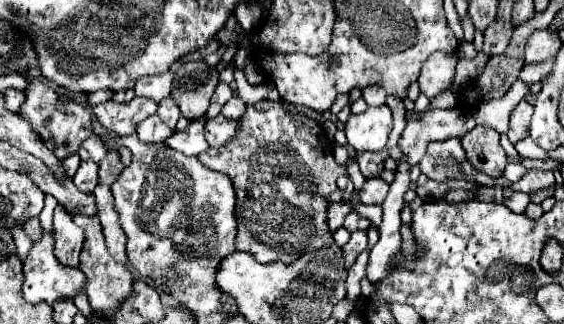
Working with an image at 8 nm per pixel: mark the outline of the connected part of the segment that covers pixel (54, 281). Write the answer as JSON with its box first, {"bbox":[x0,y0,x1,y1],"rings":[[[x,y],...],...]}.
{"bbox":[23,196,87,304],"rings":[[[45,196],[45,208],[39,214],[41,226],[43,226],[43,240],[33,244],[27,260],[23,262],[23,272],[25,272],[25,282],[23,282],[23,296],[27,302],[31,304],[39,304],[39,302],[47,302],[47,304],[55,304],[63,298],[75,298],[79,292],[83,292],[85,284],[87,284],[87,276],[79,270],[79,268],[63,268],[63,264],[55,258],[53,254],[53,238],[51,238],[51,218],[53,218],[53,210],[55,210],[57,202],[53,196]]]}

